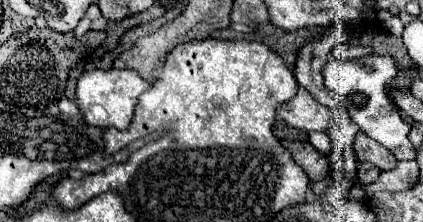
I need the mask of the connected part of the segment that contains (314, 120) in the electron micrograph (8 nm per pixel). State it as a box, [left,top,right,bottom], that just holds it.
[276,86,332,132]

